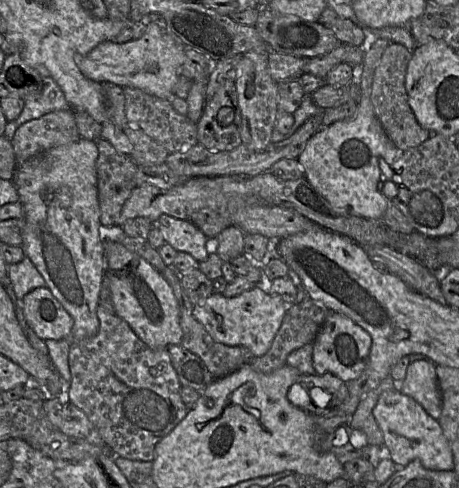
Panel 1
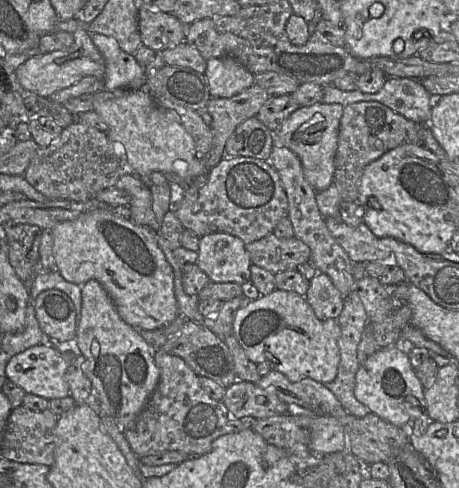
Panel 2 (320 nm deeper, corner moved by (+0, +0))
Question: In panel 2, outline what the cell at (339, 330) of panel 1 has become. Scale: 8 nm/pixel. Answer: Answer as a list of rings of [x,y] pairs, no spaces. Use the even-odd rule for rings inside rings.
[[[395,347],[380,349],[369,356],[358,368],[355,375],[354,395],[356,399],[367,407],[370,413],[379,418],[401,428],[405,424],[413,426],[415,435],[426,432],[427,427],[434,421],[429,418],[427,405],[424,398],[424,388],[415,374],[415,370],[410,364],[408,355],[399,351]]]

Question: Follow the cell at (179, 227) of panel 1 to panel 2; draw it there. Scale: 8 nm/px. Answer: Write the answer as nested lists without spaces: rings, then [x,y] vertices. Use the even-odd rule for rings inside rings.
[[[214,232],[200,237],[197,265],[217,283],[250,281],[252,265],[245,243],[228,233]]]

